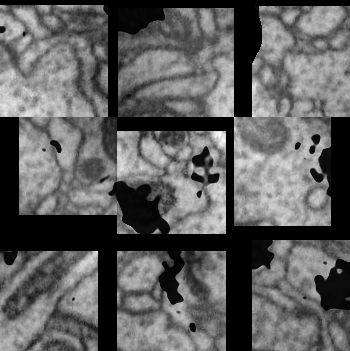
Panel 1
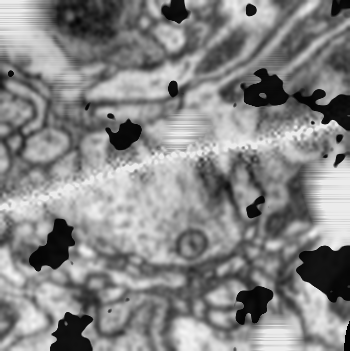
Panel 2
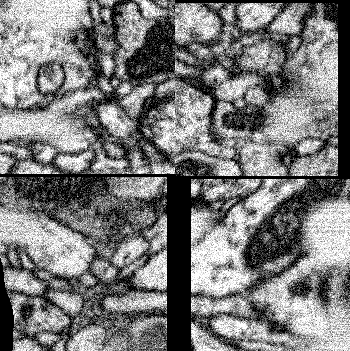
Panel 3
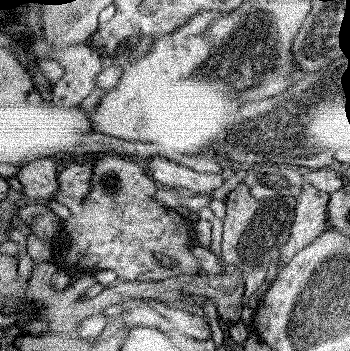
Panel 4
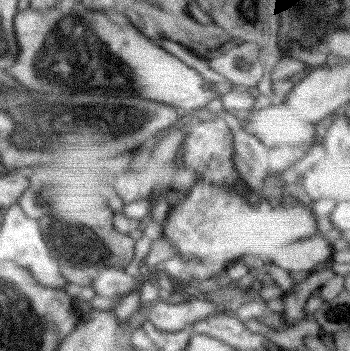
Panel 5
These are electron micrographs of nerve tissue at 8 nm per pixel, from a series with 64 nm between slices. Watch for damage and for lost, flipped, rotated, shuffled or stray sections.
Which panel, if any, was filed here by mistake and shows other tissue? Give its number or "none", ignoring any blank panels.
none

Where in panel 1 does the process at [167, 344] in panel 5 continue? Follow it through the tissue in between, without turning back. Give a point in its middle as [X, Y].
[137, 303]

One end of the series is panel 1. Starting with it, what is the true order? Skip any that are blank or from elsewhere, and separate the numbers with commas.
1, 2, 3, 4, 5

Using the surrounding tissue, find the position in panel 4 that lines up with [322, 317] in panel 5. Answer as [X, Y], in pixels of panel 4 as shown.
[11, 308]

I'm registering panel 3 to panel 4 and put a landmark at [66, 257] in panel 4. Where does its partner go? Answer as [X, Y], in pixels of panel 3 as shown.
[288, 82]

